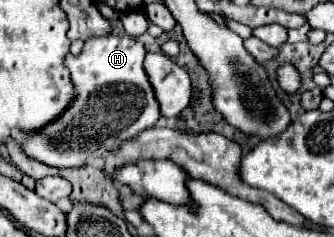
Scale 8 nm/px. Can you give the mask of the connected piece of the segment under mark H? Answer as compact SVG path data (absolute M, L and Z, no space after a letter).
M106 36L106 38L94 38L84 44L84 50L80 56L68 56L66 66L72 72L72 82L78 92L74 106L70 106L70 112L62 114L62 120L56 120L50 128L44 128L42 132L30 134L28 142L22 144L26 156L40 160L48 166L60 166L60 168L74 168L82 164L92 164L102 162L102 158L118 146L120 142L126 142L140 132L152 128L160 120L160 104L154 96L154 90L150 86L148 74L144 70L144 44L138 42L132 36Z

